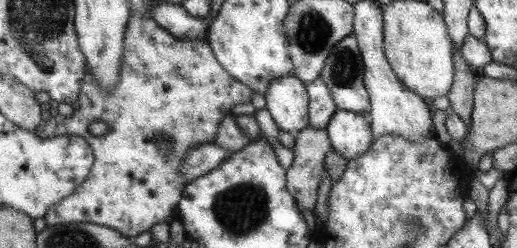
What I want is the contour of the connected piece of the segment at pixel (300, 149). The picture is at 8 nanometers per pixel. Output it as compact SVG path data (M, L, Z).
M306 128L294 136L293 159L286 170L286 188L299 209L312 210L317 203L323 162L331 149L324 130Z

